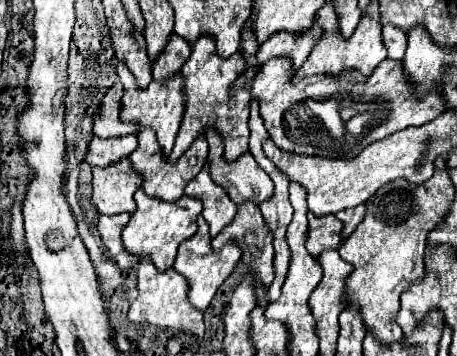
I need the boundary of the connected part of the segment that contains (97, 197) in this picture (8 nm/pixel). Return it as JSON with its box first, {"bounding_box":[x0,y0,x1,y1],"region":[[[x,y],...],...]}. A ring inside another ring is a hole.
{"bounding_box":[92,159,142,215],"region":[[[122,159],[108,167],[94,167],[92,173],[92,201],[100,213],[118,215],[136,209],[132,195],[140,189],[142,177],[132,169],[130,159]]]}

